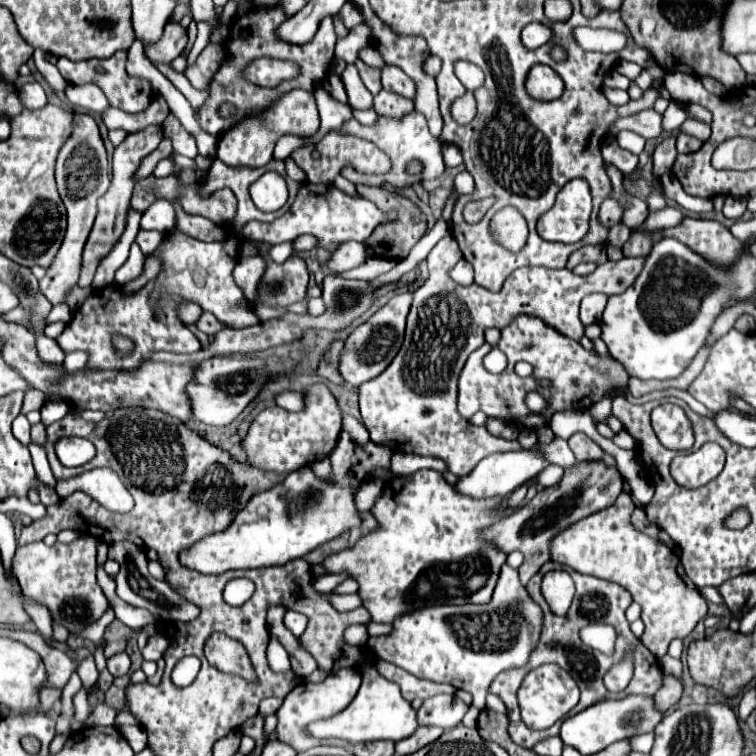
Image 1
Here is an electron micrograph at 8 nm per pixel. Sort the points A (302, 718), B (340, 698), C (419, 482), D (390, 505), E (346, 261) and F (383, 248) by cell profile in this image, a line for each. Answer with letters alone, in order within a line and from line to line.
A B
C D
E
F

